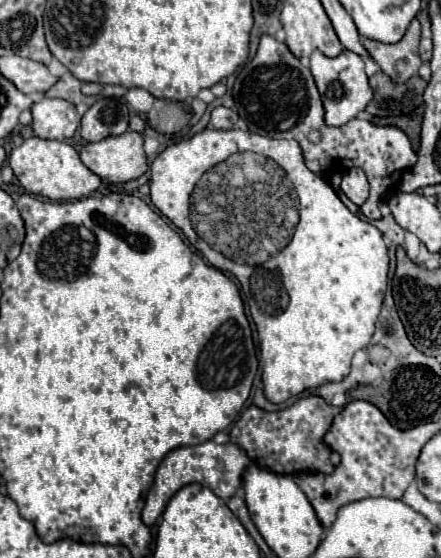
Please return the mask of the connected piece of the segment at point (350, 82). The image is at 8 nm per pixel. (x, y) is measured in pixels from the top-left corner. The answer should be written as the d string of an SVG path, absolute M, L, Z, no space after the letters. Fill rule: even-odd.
M315 50L311 54L311 72L313 72L315 84L319 88L323 106L325 106L325 124L329 124L329 126L347 124L361 110L365 110L365 106L373 98L373 90L371 90L371 86L367 82L367 74L365 74L363 58L357 56L355 52L343 50L339 56L329 58L329 56L321 54L319 50Z

